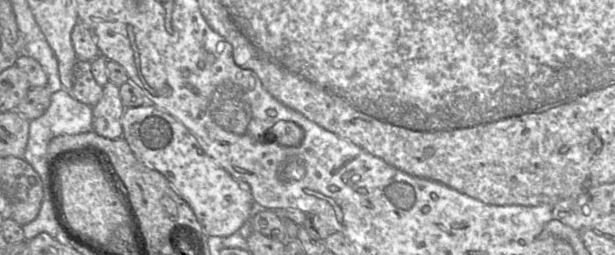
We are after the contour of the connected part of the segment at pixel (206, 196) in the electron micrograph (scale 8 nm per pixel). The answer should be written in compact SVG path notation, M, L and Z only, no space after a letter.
M149 103L125 108L122 126L122 138L131 150L148 168L167 178L191 207L207 235L230 236L250 220L256 209L264 209L258 208L251 192L240 188L236 179L206 154L197 138L167 112Z

